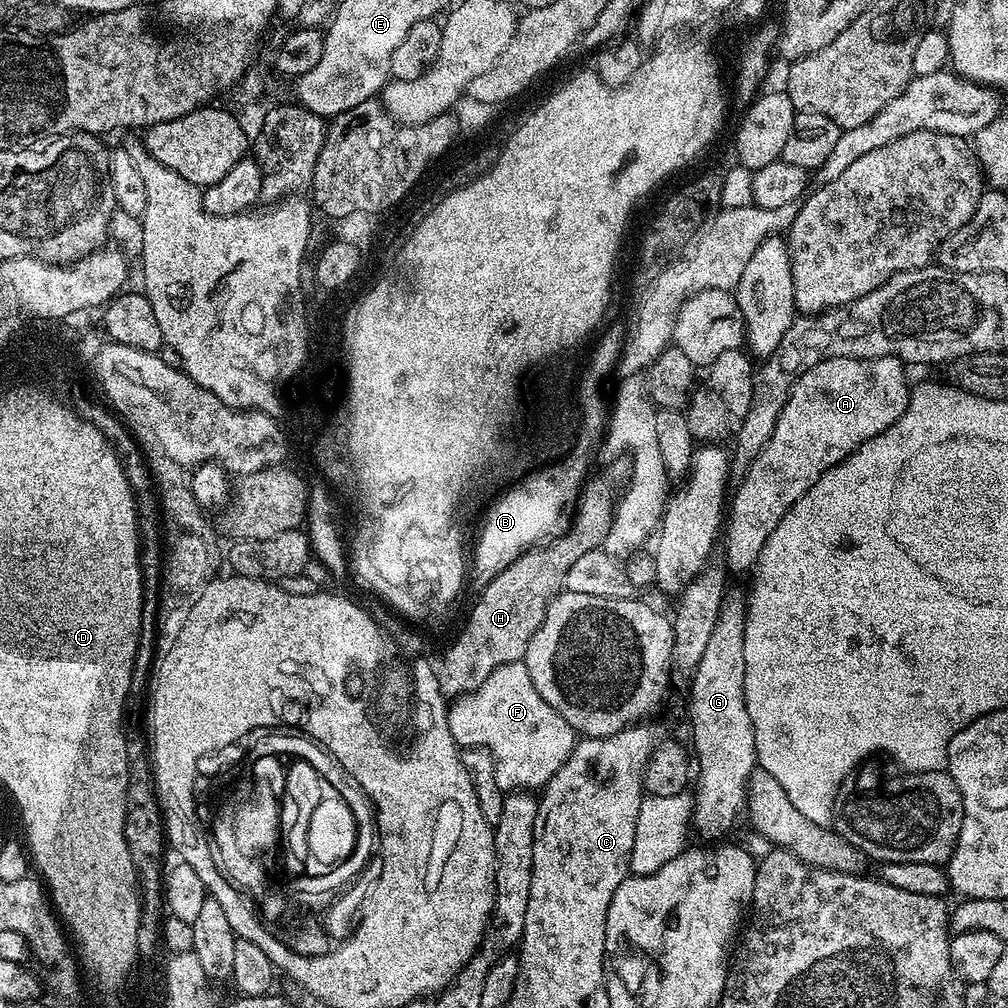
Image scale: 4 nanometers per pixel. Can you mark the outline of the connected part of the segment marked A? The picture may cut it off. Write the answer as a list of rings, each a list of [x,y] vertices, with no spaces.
[[[843,356],[818,362],[818,366],[806,370],[796,379],[796,384],[788,393],[786,406],[774,426],[774,434],[770,434],[770,442],[766,442],[764,449],[753,458],[747,472],[737,483],[741,484],[737,486],[736,494],[730,498],[730,509],[726,516],[728,537],[724,540],[723,559],[732,572],[751,569],[755,565],[762,546],[766,546],[770,534],[788,513],[788,508],[794,506],[794,502],[798,502],[806,490],[810,490],[829,462],[859,448],[879,432],[884,432],[904,413],[910,395],[910,383],[904,377],[904,368],[905,365],[897,356],[879,356],[873,360],[855,360]]]

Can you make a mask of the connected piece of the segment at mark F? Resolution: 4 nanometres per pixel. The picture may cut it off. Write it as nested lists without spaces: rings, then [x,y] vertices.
[[[523,662],[498,666],[472,692],[455,697],[447,710],[448,729],[461,749],[467,750],[475,744],[488,748],[496,785],[502,790],[539,789],[563,767],[578,743],[577,733],[534,690],[534,682]]]

